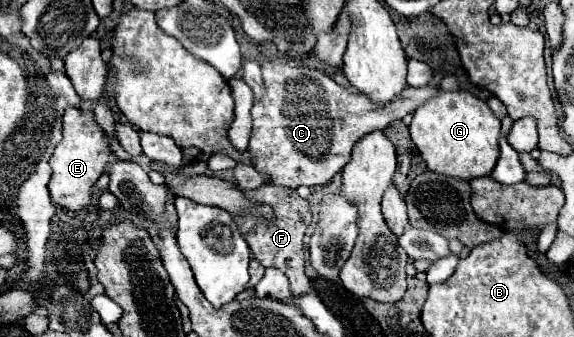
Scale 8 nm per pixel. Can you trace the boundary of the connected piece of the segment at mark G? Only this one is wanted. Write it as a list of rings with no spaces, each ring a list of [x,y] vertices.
[[[439,89],[433,99],[427,99],[421,107],[417,107],[409,129],[413,143],[431,171],[469,181],[473,177],[489,175],[491,167],[497,163],[501,121],[493,115],[485,101],[469,91]]]

